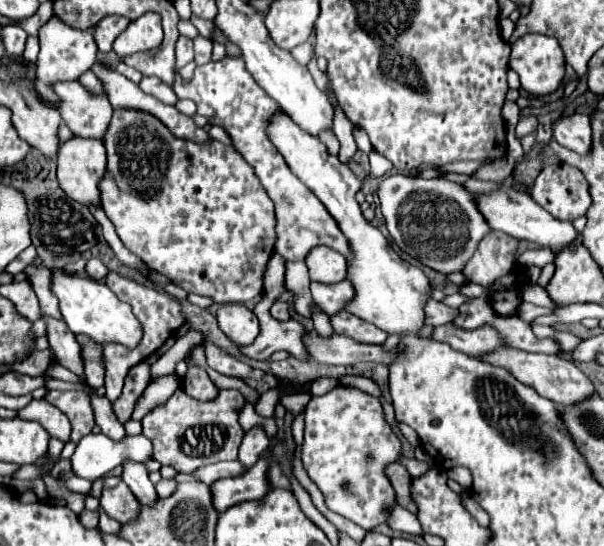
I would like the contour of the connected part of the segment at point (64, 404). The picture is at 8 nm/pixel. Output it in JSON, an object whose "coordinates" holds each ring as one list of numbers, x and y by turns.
{"coordinates":[[49,390,45,394,45,400,67,414,67,418,71,420,71,426,73,426,73,432,71,432,73,442,79,442,83,436,92,432,95,419,93,410,91,410,89,394,85,394,81,390,67,390,67,392]]}

